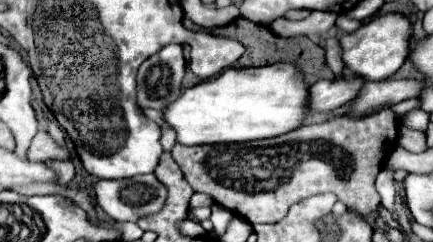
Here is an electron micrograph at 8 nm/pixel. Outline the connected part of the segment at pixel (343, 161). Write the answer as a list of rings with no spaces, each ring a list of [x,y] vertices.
[[[384,108],[368,116],[332,116],[322,124],[302,126],[270,140],[216,146],[184,146],[176,142],[172,158],[176,158],[194,192],[208,194],[216,204],[252,224],[278,222],[292,204],[324,192],[336,194],[348,210],[368,216],[380,206],[374,180],[394,140],[398,144],[398,116]]]

